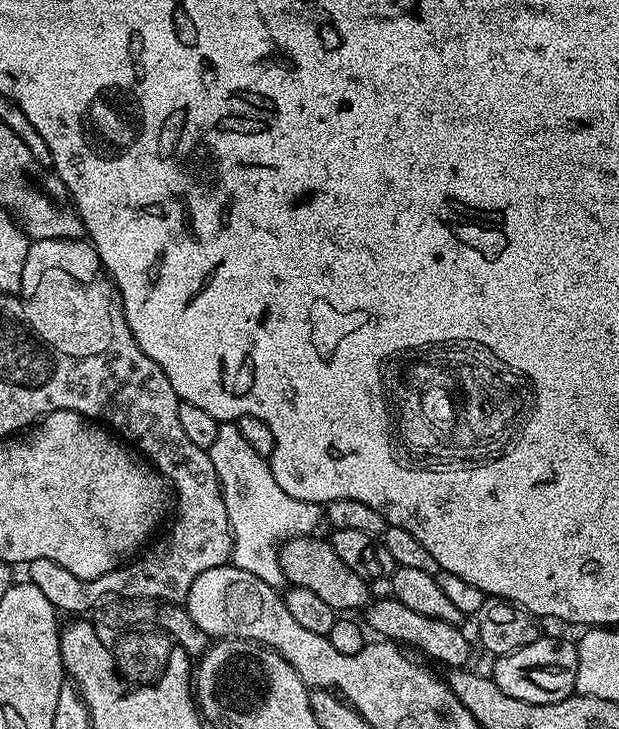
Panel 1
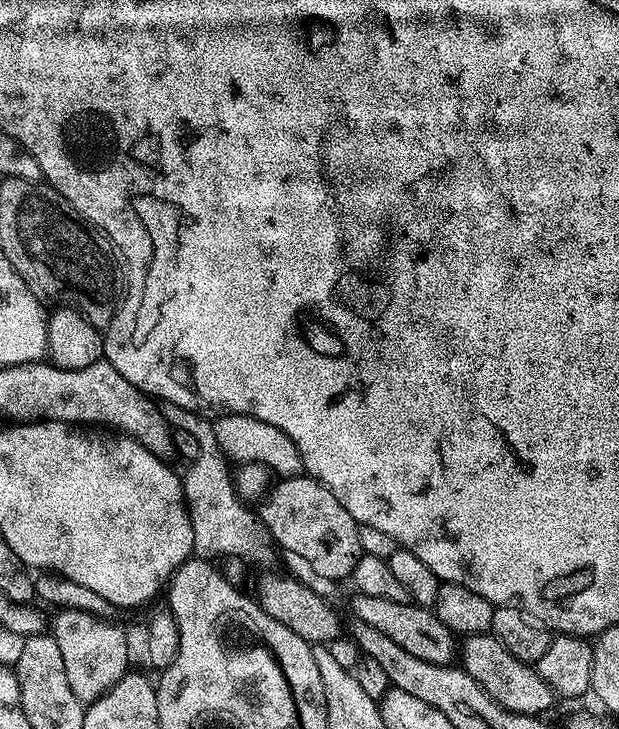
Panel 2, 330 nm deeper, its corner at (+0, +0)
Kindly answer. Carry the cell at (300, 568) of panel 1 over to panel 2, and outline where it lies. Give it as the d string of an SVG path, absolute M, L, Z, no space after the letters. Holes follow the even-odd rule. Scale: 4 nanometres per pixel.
M353 595L352 608L355 617L366 626L374 626L374 630L386 634L390 642L395 642L406 650L406 654L414 654L422 662L430 664L451 665L458 656L458 640L452 631L436 616L432 608L422 608L411 602L390 602L386 598L370 598L369 596Z

